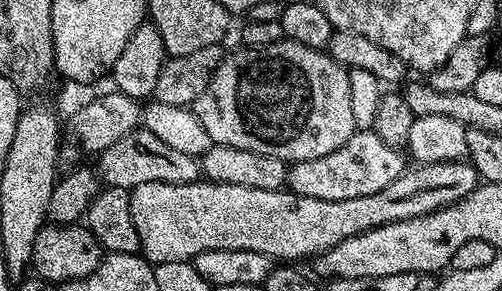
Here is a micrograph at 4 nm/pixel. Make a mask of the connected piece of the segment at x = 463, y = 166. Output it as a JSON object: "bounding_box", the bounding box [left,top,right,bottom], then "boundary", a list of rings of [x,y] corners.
{"bounding_box":[130,161,478,262],"boundary":[[[471,161],[463,162],[430,162],[420,164],[415,167],[405,169],[394,184],[386,184],[382,192],[374,192],[374,196],[354,196],[354,200],[314,200],[310,196],[293,194],[287,188],[278,190],[267,190],[266,188],[242,188],[242,184],[222,184],[221,182],[210,182],[201,180],[190,184],[166,184],[165,182],[155,182],[154,184],[142,184],[135,186],[130,192],[130,216],[134,216],[134,228],[138,228],[138,240],[140,241],[140,254],[147,258],[149,262],[192,262],[198,256],[198,252],[214,252],[214,248],[226,248],[227,250],[245,250],[246,252],[262,252],[273,260],[296,260],[292,258],[308,258],[324,254],[330,248],[334,248],[342,240],[346,240],[355,234],[366,232],[370,228],[378,228],[382,224],[390,224],[398,220],[406,220],[414,216],[429,214],[435,210],[441,210],[444,206],[452,206],[460,202],[466,196],[470,196],[478,185],[478,175]]]}

